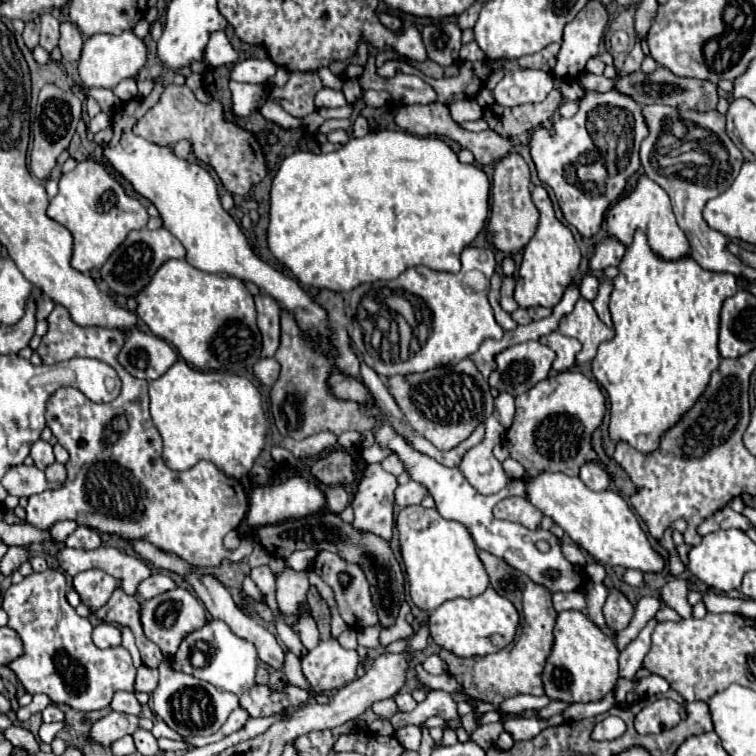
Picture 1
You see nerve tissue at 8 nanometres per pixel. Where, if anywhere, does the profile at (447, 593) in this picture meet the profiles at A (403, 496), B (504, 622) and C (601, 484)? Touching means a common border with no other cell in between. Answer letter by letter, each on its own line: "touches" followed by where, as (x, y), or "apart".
A: touches (412, 504)
B: touches (457, 598)
C: apart

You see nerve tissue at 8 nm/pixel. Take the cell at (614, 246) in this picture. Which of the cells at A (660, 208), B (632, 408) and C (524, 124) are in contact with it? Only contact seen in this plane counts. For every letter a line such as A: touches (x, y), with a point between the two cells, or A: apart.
A: touches (617, 239)
B: touches (622, 256)
C: apart

